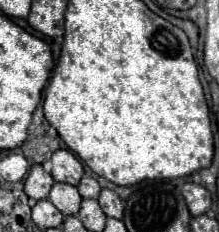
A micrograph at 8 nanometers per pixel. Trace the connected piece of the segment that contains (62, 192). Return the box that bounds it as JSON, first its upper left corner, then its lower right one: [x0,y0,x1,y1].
[49,184,83,216]

